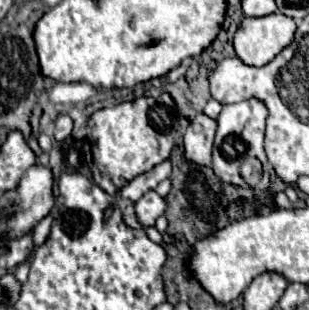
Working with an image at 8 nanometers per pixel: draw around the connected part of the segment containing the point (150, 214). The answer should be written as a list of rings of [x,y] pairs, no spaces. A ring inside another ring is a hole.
[[[150,190],[150,192],[146,192],[146,194],[134,204],[134,208],[136,208],[136,218],[138,218],[138,222],[140,222],[144,228],[150,228],[150,226],[154,226],[156,218],[164,214],[166,202],[164,202],[154,190]]]

